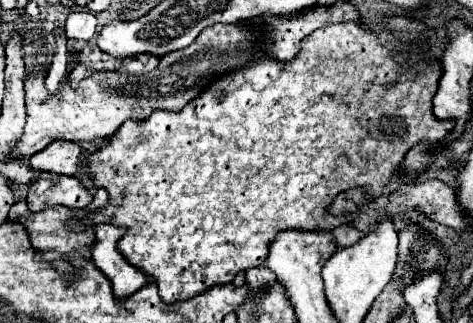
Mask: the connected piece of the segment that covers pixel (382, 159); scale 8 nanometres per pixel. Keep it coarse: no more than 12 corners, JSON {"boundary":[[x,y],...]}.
{"boundary":[[326,24],[88,158],[166,304],[414,182],[426,24]]}

